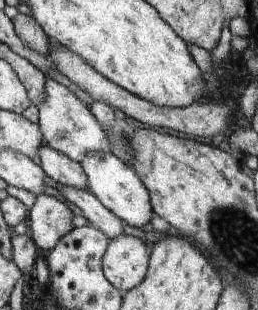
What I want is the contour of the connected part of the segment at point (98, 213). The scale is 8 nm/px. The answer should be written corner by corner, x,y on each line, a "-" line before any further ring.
61,183
57,190
67,201
75,203
83,211
90,225
103,231
109,239
119,237
123,233
122,219
111,213
89,189
77,189

